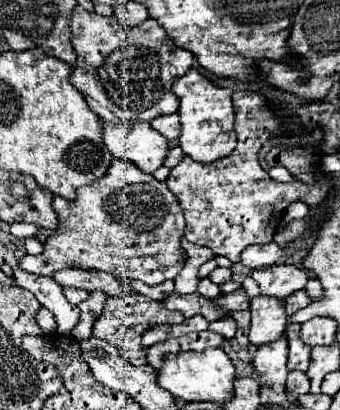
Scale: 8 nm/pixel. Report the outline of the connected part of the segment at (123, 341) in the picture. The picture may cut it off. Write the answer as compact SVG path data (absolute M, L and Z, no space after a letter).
M126 294L126 296L116 296L116 298L108 298L104 304L102 314L98 316L98 320L94 322L94 336L110 342L112 346L118 348L120 356L130 362L130 364L146 364L146 356L140 356L144 350L140 346L140 336L146 328L158 326L158 324L180 324L184 322L182 314L176 314L174 310L166 310L164 306L160 306L160 302L154 302L142 294Z

